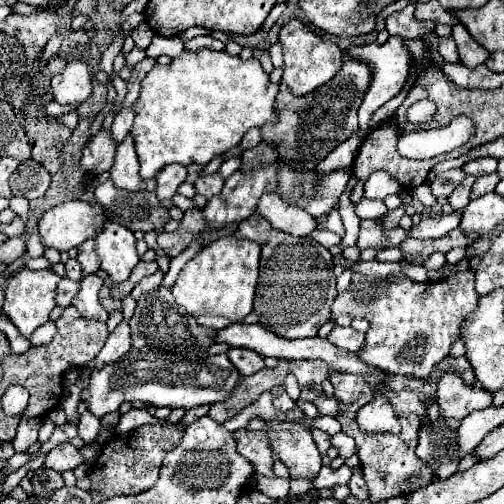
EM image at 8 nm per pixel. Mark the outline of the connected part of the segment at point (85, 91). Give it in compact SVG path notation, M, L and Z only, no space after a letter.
M70 61L64 73L52 77L52 97L58 105L80 105L92 93L90 67L82 61Z

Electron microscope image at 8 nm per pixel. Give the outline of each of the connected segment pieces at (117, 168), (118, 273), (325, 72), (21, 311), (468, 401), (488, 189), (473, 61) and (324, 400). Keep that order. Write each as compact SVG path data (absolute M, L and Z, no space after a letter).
M128 133L128 137L118 145L116 161L114 161L112 169L110 169L110 177L112 177L112 183L118 189L140 191L140 189L146 187L147 191L155 191L155 179L149 180L144 185L144 179L138 175L138 155L136 155L136 149L134 149L132 133Z
M114 221L104 223L102 233L96 235L96 253L100 257L100 269L104 269L114 283L126 281L140 261L132 231Z
M290 19L280 29L280 37L278 39L280 39L282 49L284 49L284 75L282 75L282 83L286 83L290 87L290 91L296 93L296 95L306 95L306 93L314 91L316 87L324 85L342 67L342 49L336 43L326 41L326 39L318 37L316 33L312 33L298 19Z
M22 267L18 273L14 273L4 289L4 305L2 305L2 313L18 327L18 331L24 335L24 337L30 337L36 327L44 325L50 317L50 311L54 309L56 301L54 301L54 295L56 295L56 285L58 285L60 277L52 271L30 271L26 267Z
M446 373L438 381L438 403L442 417L464 419L472 411L492 405L492 393L484 391L480 385L464 385L458 375Z
M496 173L478 177L478 179L474 181L474 185L472 185L472 193L470 193L470 197L472 197L472 199L478 199L478 197L482 197L482 195L486 195L486 193L492 193L498 181L500 181L500 177L498 177Z
M456 23L452 27L452 37L454 37L456 45L458 45L460 61L466 67L476 67L476 65L480 65L480 63L486 61L486 53L488 51L470 37L470 33L466 31L466 27L462 23Z
M320 397L318 399L318 403L316 403L316 407L318 407L318 411L322 413L322 415L336 415L338 413L338 403L336 403L338 399L328 399L328 397Z

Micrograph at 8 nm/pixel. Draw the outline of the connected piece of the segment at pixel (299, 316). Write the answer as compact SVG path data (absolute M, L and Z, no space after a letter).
M258 213L244 219L234 231L234 237L256 241L262 249L260 279L254 297L254 311L260 317L258 323L286 339L314 337L330 319L330 305L336 297L330 251L308 237L294 237L272 229L272 225Z

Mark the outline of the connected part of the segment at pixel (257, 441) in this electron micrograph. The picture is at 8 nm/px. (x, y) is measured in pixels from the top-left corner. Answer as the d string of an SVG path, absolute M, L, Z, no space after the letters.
M240 429L234 435L240 435L240 439L236 439L236 449L240 451L242 457L246 457L258 473L272 477L272 449L268 445L266 433L264 431L246 431Z

